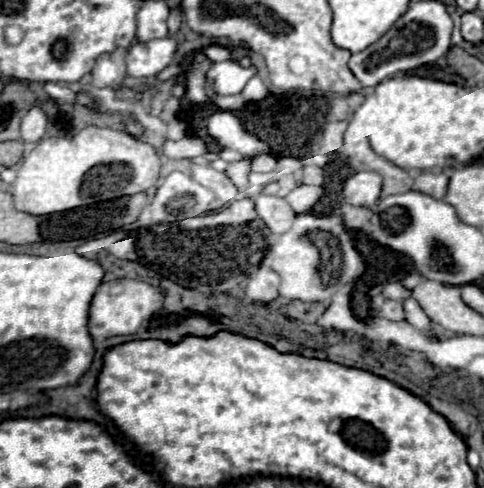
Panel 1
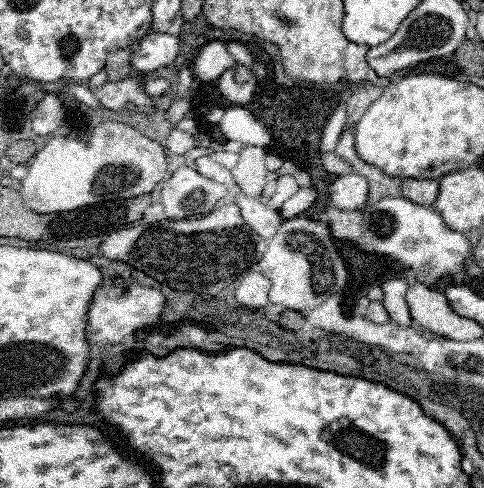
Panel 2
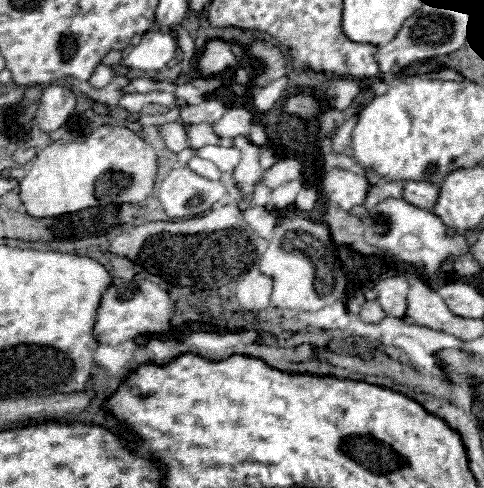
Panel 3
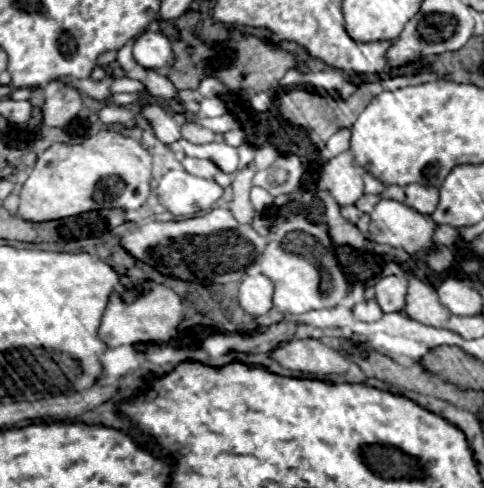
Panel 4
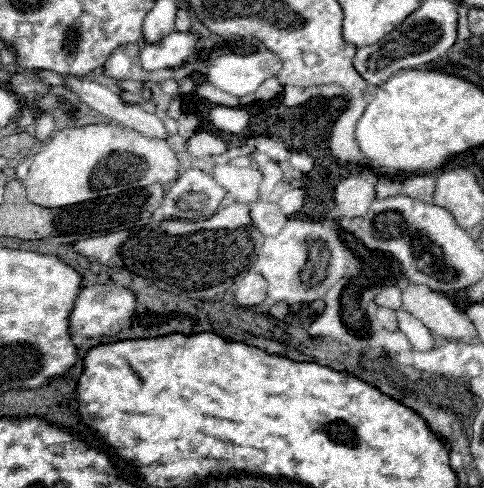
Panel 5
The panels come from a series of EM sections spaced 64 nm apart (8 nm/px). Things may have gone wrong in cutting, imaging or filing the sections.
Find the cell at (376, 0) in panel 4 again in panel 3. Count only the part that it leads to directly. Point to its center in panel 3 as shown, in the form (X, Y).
(375, 7)

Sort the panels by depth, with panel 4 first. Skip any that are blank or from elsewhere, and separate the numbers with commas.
4, 3, 2, 1, 5

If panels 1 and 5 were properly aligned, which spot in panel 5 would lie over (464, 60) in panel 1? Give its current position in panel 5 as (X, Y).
(475, 55)

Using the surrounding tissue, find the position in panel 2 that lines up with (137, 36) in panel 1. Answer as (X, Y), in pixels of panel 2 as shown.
(148, 31)

